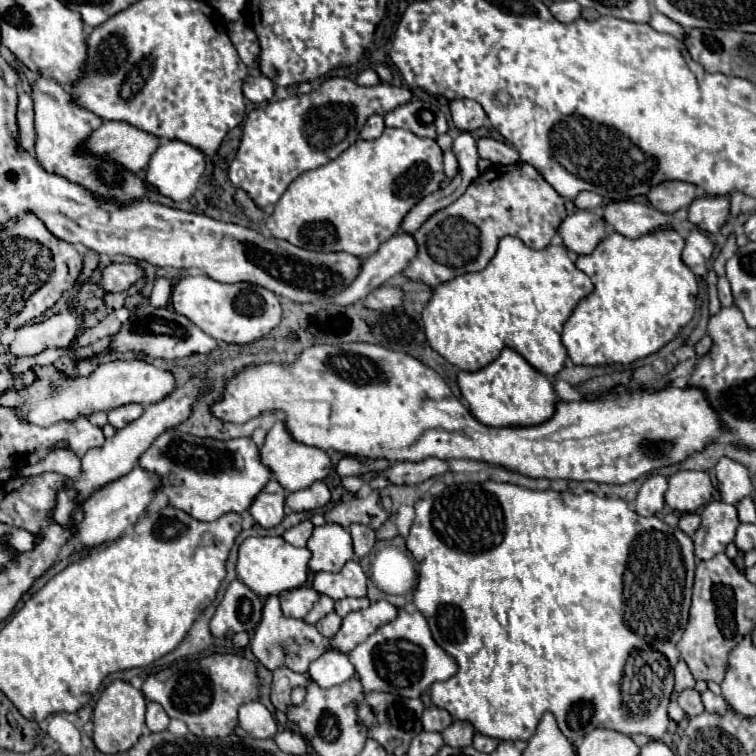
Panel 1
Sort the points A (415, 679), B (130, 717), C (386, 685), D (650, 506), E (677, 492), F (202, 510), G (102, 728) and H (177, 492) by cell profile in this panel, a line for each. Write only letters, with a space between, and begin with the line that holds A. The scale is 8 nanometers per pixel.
A C
B G
D
E
F H

